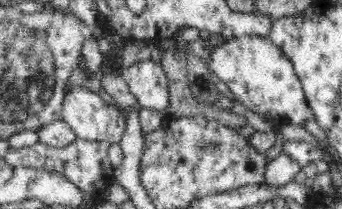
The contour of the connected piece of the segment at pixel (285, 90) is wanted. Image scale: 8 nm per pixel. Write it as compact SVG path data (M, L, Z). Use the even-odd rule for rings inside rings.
M240 36L228 39L221 47L213 49L211 57L211 70L227 85L229 93L235 100L251 111L259 113L263 119L273 121L276 127L288 123L302 125L311 118L312 113L307 107L305 95L293 71L291 61L270 41L268 36Z

